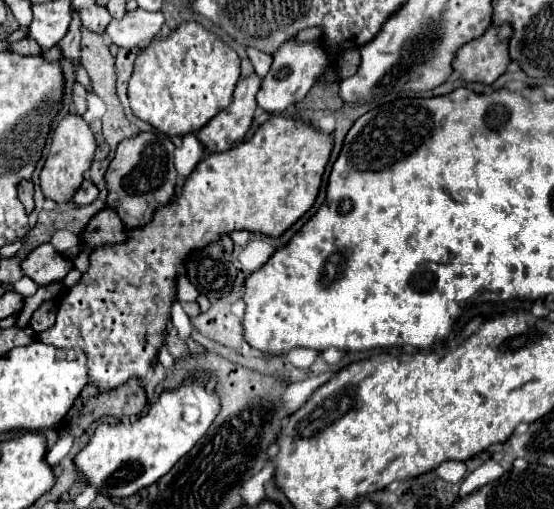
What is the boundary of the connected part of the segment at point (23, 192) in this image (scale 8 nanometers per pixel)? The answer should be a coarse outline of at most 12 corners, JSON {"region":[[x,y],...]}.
{"region":[[19,183],[19,199],[25,211],[33,211],[33,183]]}

